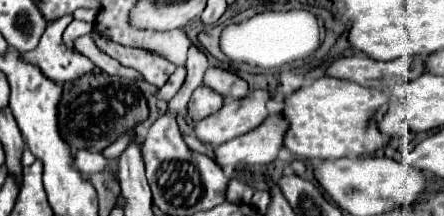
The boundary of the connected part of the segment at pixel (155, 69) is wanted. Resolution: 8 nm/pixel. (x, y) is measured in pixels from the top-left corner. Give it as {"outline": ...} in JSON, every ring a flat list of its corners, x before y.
{"outline":[[95,31,91,35,103,53,111,55,125,67,137,69,145,77,145,81,153,83,159,89,167,83,169,75,175,71,175,65,167,63,167,59,159,59,159,55,151,55,149,51,139,51,139,49,123,47,119,43,111,43,111,39,103,39,103,35]]}

